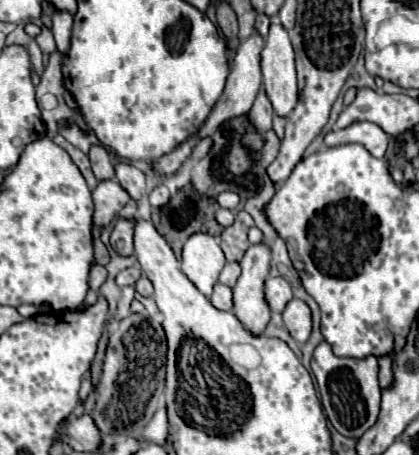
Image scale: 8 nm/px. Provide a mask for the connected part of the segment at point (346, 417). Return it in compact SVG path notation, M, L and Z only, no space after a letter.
M324 341L312 355L312 373L318 383L320 399L332 427L352 439L358 439L368 431L378 417L380 409L380 385L378 385L378 361L374 355L364 359L336 357L332 347Z

